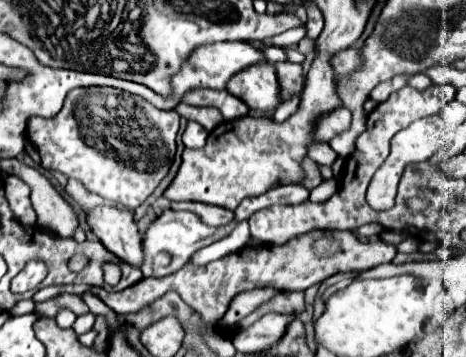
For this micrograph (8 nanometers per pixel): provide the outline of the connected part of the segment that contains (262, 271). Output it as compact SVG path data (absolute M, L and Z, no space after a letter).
M310 231L304 235L298 235L290 239L284 245L270 245L262 243L258 247L242 247L240 251L234 251L220 261L212 261L206 265L194 265L192 261L186 263L178 273L160 277L160 279L142 279L140 283L122 289L122 291L106 291L106 289L92 289L98 293L98 297L118 315L128 315L134 311L140 311L142 307L148 307L154 303L154 299L162 297L168 291L176 291L188 307L192 307L204 323L216 323L226 313L230 301L242 293L262 287L272 287L278 291L304 291L314 283L322 283L324 279L336 275L336 273L360 273L366 269L372 269L382 263L390 263L394 255L398 253L396 245L384 243L384 241L370 241L360 243L352 231L334 231L334 237L342 241L342 251L334 255L332 259L320 259L312 253L312 241L320 237L320 231Z

